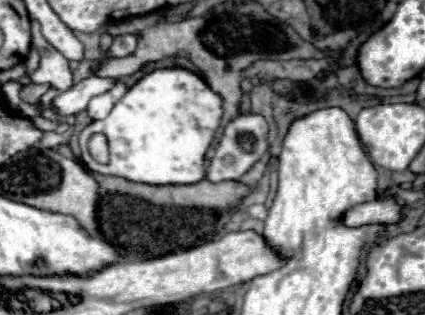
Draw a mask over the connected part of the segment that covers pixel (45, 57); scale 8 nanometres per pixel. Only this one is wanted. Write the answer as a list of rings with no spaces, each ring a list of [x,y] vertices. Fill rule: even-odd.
[[[32,20],[30,24],[32,24],[32,48],[40,52],[40,66],[28,74],[30,80],[34,84],[50,84],[56,90],[68,90],[72,86],[72,72],[68,60],[46,42],[38,22]]]

